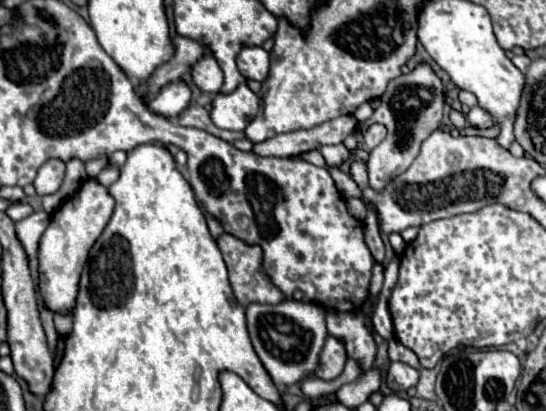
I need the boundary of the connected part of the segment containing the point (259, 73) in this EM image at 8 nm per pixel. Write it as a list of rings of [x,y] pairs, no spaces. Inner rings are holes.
[[[253,46],[253,48],[243,48],[237,56],[237,66],[241,70],[241,74],[247,78],[247,80],[257,80],[257,82],[263,82],[267,80],[269,76],[269,66],[271,66],[271,60],[269,60],[269,54],[259,48],[259,46]]]

